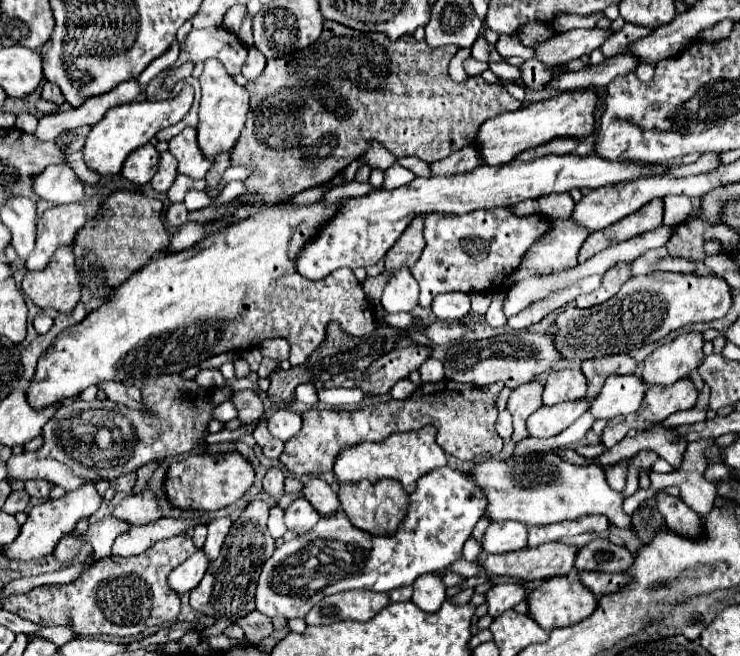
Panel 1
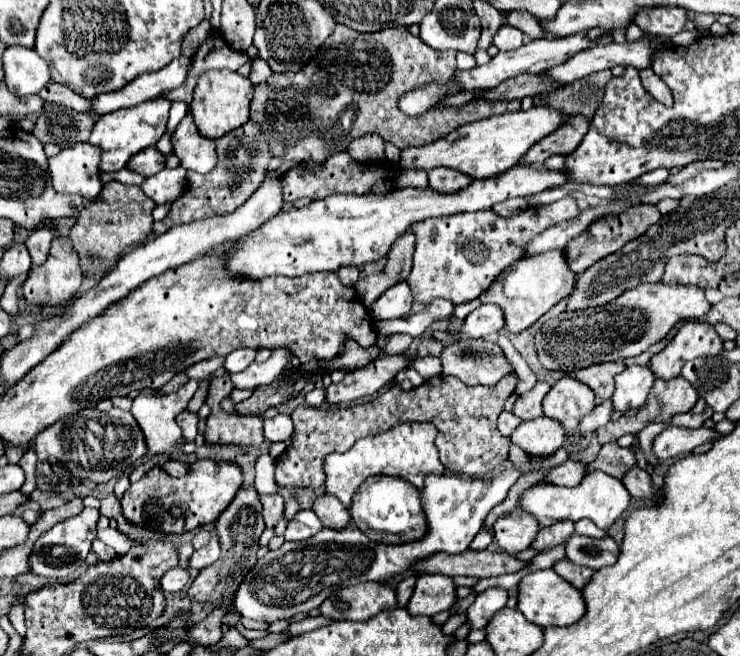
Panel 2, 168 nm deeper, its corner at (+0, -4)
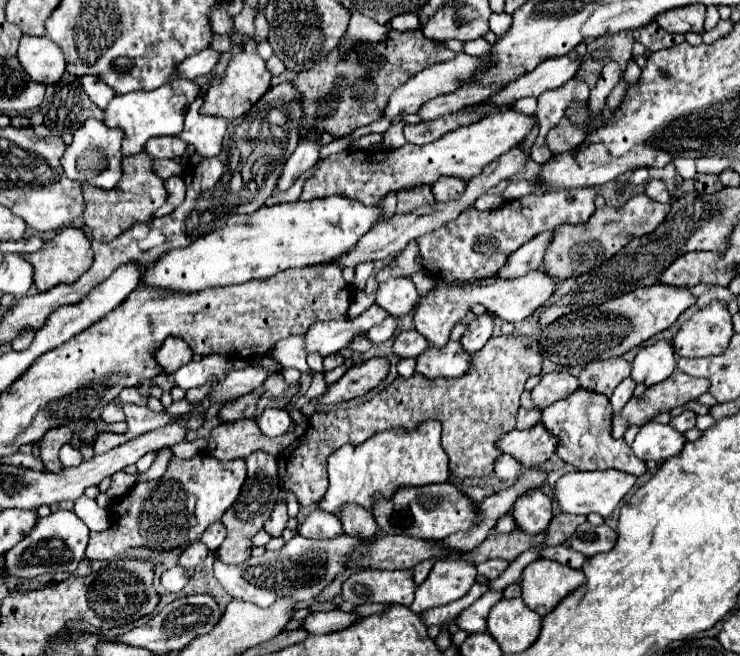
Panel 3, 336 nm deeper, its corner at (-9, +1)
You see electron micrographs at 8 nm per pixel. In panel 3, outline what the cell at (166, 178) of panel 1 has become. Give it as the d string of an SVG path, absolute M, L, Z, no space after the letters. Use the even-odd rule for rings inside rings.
M172 176L168 180L164 180L164 188L166 188L166 202L170 202L172 206L178 206L182 204L184 196L186 196L186 186L184 186L184 180L182 176Z

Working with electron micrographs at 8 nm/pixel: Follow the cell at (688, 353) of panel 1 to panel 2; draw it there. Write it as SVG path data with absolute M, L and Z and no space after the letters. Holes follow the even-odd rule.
M691 321L685 323L677 331L673 341L651 359L649 369L657 379L669 381L681 375L681 369L687 361L707 355L719 355L721 351L723 351L723 341L715 333L715 329L711 325Z

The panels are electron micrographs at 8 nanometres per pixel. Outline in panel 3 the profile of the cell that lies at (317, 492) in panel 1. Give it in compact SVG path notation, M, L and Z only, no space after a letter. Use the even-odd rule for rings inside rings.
M346 504L340 512L340 522L344 526L344 532L348 536L358 536L358 538L370 538L378 532L378 524L372 516L370 510L356 506L356 504Z

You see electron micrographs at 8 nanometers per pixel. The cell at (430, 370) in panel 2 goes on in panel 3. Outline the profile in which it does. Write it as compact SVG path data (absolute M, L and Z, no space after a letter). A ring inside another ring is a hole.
M544 268L528 272L526 276L514 280L486 278L486 280L474 280L470 284L442 284L442 280L438 280L428 294L418 298L414 308L414 324L416 330L430 344L444 346L450 340L450 330L468 314L468 310L474 304L482 304L490 314L506 322L520 322L526 316L530 316L538 306L542 306L552 296L552 292L554 292L554 282Z

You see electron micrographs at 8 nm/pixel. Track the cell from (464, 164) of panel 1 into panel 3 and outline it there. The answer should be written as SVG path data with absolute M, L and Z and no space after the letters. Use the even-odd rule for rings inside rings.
M442 178L442 180L438 180L432 186L432 192L434 192L434 198L438 202L450 202L450 200L462 196L464 188L466 188L466 182L464 180L458 180L458 178Z

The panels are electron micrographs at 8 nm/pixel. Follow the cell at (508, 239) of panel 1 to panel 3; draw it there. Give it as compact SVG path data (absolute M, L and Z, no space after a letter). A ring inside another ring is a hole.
M576 188L576 190L566 190L566 192L544 192L544 194L534 192L534 194L526 194L518 200L510 200L504 206L494 208L494 210L480 212L476 208L466 208L466 212L462 212L450 224L444 224L442 228L436 228L434 232L428 232L426 236L420 236L416 240L418 246L420 246L424 268L428 270L428 274L432 274L434 278L442 278L448 284L492 278L492 276L496 276L496 272L502 268L502 264L506 262L506 258L514 250L518 250L522 244L526 244L528 240L532 240L540 232L554 230L560 224L582 224L582 222L586 222L590 218L590 214L596 210L594 200L596 200L598 192L600 192L600 188Z

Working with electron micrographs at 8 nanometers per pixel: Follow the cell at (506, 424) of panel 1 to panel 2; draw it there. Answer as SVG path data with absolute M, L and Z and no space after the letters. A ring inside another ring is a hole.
M503 411L503 413L499 415L499 421L497 421L499 431L501 431L503 437L511 437L511 433L519 427L519 423L521 423L521 421L517 421L517 417L515 417L511 411Z

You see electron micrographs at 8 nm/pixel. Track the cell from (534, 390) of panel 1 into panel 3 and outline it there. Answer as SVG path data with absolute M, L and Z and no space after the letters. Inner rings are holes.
M566 370L544 374L538 386L532 390L532 400L540 410L544 410L546 406L570 396L576 388L578 388L578 378L574 378Z

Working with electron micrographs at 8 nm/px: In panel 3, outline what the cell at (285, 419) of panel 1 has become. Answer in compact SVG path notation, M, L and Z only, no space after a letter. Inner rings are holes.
M268 408L268 410L264 410L262 416L258 418L258 426L260 426L260 430L262 430L266 436L274 438L274 436L282 436L282 434L286 434L286 432L290 430L292 418L288 416L286 410Z

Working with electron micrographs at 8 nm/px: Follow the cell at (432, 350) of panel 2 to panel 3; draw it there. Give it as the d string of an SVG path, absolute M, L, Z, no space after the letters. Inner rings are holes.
M402 330L394 338L392 352L400 358L416 358L426 350L426 346L428 342L422 334L418 334L418 330Z

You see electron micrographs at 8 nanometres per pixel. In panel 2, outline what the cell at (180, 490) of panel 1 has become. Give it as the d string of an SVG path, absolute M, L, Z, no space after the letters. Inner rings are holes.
M197 459L179 479L171 477L159 467L153 467L123 495L123 515L127 517L127 521L143 525L147 529L161 529L165 533L193 531L205 523L215 521L229 507L241 485L243 473L231 461Z

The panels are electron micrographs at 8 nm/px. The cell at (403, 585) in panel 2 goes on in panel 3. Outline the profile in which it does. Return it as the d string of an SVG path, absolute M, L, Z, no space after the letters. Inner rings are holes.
M424 560L422 564L414 566L414 582L416 582L416 586L420 586L426 580L426 576L432 570L432 566L434 566L434 560Z

